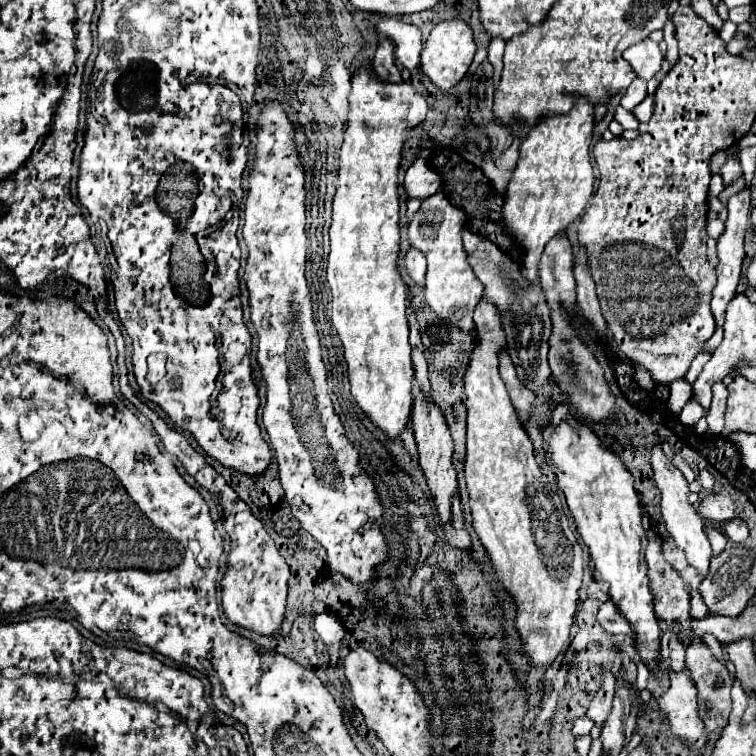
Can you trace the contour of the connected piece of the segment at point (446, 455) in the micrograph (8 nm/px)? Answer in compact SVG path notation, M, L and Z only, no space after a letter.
M415 392L413 394L411 424L413 424L413 434L415 434L415 440L417 440L417 450L419 450L419 466L423 468L427 486L433 494L433 502L435 502L435 508L437 508L437 516L441 518L441 526L447 526L449 520L453 518L451 508L453 508L453 502L455 502L455 496L457 496L457 490L459 490L455 468L451 464L453 440L451 440L447 422L443 418L441 410L435 406L435 402L429 396L425 396L423 392Z

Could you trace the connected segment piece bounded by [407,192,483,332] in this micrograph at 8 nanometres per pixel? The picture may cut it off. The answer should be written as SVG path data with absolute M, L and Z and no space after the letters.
M443 192L425 198L419 212L413 216L407 236L413 248L421 250L427 258L427 274L425 274L425 302L435 312L435 316L449 320L453 326L461 328L463 332L473 330L473 310L483 294L483 284L475 278L467 254L461 244L459 230L465 224L463 210L455 210L449 198Z

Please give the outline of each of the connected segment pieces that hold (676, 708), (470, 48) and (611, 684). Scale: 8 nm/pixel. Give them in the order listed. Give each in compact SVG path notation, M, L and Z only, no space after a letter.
M669 670L671 686L659 698L659 706L667 716L669 728L675 736L679 736L691 752L701 752L707 744L707 730L703 720L697 714L697 690L689 672L673 672Z
M443 20L439 22L421 52L421 72L443 92L451 90L455 84L459 84L459 80L465 76L467 68L473 62L473 56L477 52L477 46L473 42L473 32L471 28L463 22L463 20Z
M607 672L603 674L603 686L601 690L595 694L595 698L591 700L591 706L587 710L587 718L591 718L595 724L603 726L609 712L611 712L611 706L613 706L613 694L615 694L615 688L617 688L617 678Z

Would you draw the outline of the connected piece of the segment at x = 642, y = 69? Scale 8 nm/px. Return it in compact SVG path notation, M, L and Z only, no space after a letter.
M651 38L643 40L641 44L629 46L623 52L623 58L633 66L635 74L645 81L649 81L655 76L655 72L661 68L661 62L663 62L663 54Z

